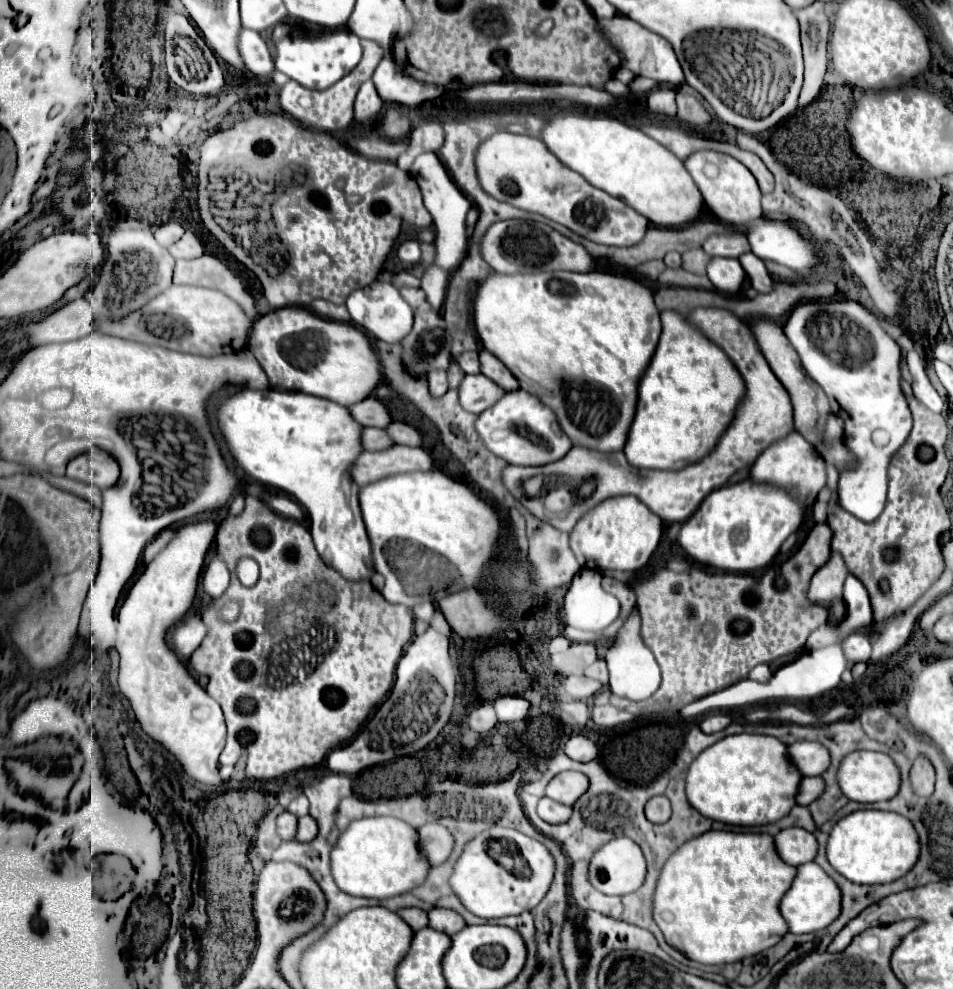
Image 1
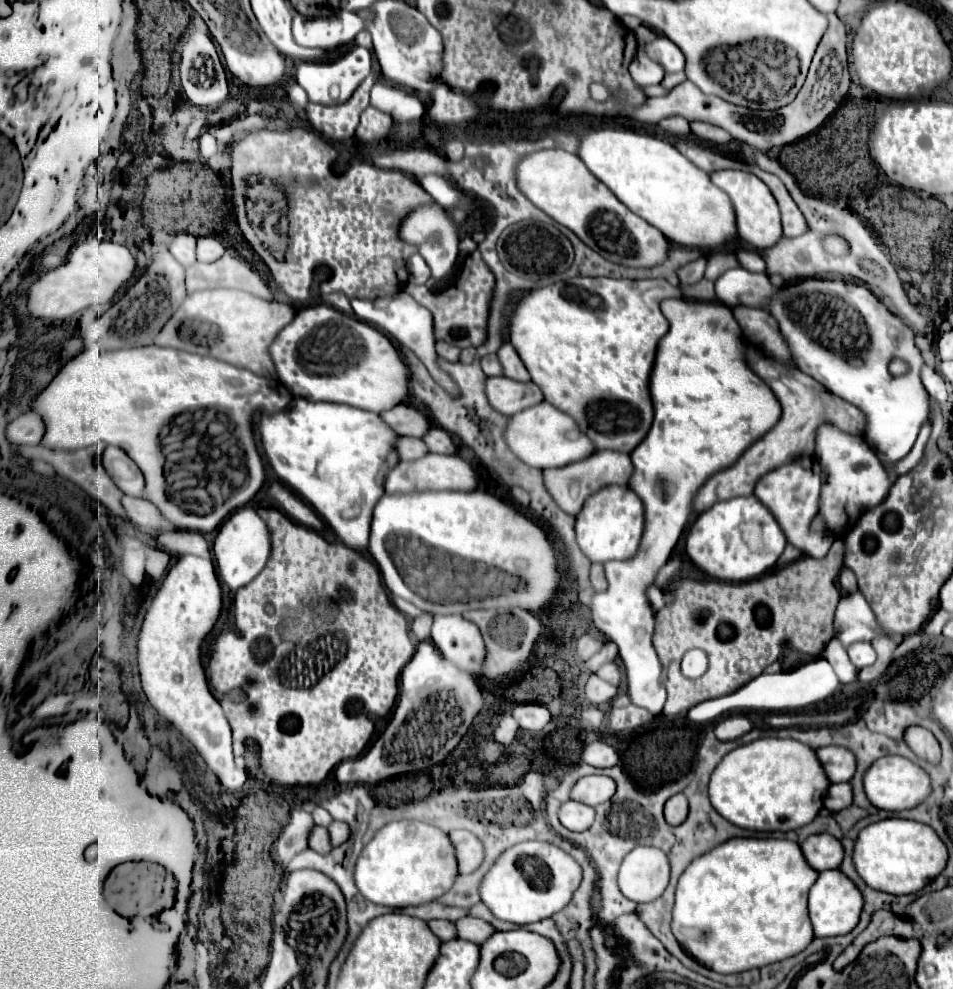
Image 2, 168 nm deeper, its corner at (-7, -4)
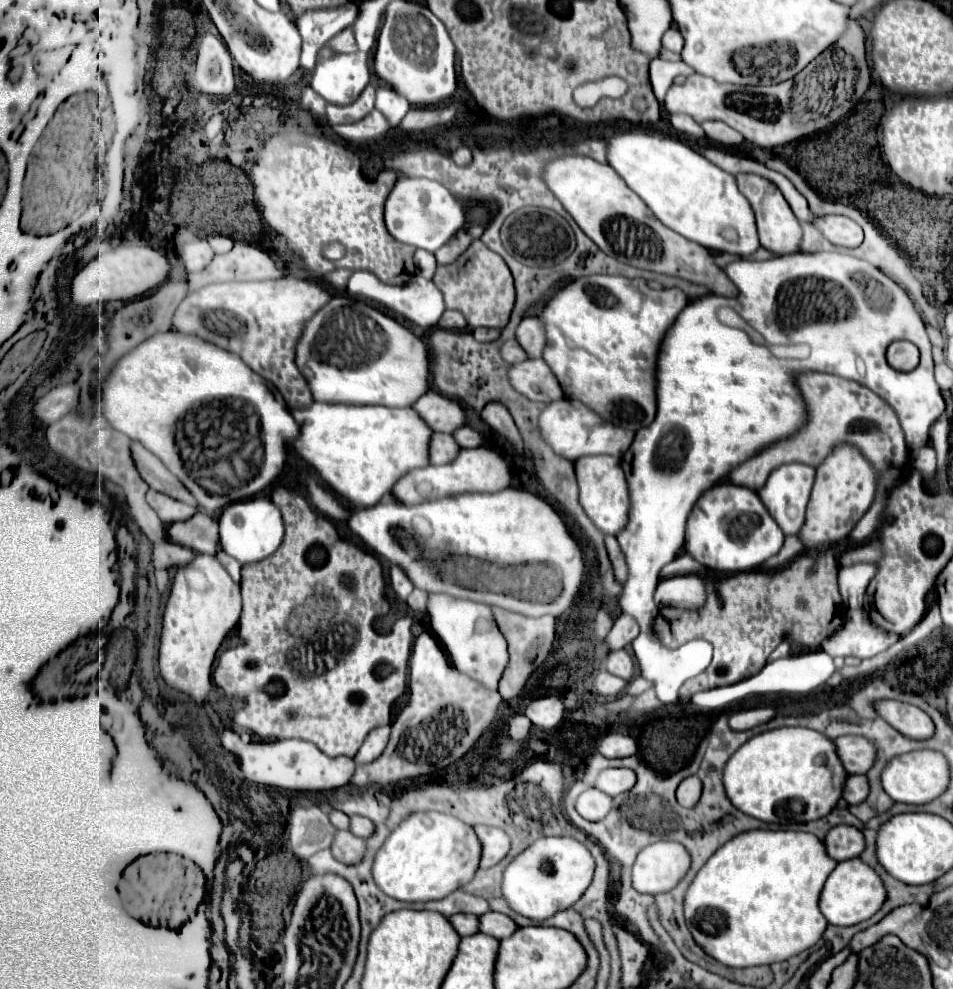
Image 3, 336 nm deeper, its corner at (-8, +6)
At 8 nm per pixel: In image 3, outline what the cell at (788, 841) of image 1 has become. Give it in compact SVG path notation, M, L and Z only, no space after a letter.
M834 826L826 840L826 850L828 854L836 860L836 862L844 862L844 860L850 860L850 858L856 858L864 852L866 848L866 842L864 842L864 834L854 828L854 826Z

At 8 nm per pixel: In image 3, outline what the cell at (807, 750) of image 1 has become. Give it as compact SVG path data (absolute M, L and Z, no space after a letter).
M840 736L834 744L848 774L866 774L876 762L876 746L864 736Z

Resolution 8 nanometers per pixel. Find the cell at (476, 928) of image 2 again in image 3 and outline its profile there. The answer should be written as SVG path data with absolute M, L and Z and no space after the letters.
M486 912L484 916L480 916L480 932L494 936L498 940L512 936L512 932L516 932L516 930L518 930L518 924L512 918L508 918L506 914Z

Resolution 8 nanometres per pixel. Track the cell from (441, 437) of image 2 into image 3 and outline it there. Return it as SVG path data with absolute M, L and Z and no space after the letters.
M470 426L458 428L458 430L454 432L454 438L456 438L456 442L460 444L460 448L478 448L478 446L484 444L484 436L482 436L478 430L470 428Z

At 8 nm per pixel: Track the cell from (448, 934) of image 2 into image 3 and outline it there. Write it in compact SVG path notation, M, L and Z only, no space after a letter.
M454 914L448 920L460 936L472 936L472 934L480 932L478 930L478 926L480 926L478 916L474 916L474 914Z

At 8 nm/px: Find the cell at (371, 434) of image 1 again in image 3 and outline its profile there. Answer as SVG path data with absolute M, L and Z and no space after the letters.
M434 434L432 442L430 442L430 460L432 464L448 464L448 460L452 460L452 456L456 456L456 452L460 452L460 446L456 444L456 440L452 440L452 434Z

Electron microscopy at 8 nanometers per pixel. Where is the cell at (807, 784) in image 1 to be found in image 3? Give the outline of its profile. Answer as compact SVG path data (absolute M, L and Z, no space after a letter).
M848 776L842 796L848 804L862 804L866 800L868 792L870 792L870 786L868 786L866 776Z

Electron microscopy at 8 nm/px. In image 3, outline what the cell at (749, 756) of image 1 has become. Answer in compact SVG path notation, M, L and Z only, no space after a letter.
M776 728L750 738L724 768L724 788L732 804L762 822L802 824L828 816L848 778L836 746L810 728Z

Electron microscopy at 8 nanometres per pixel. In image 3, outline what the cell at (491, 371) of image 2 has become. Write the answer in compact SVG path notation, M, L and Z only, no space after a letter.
M508 340L502 344L502 358L510 364L516 364L516 362L524 362L528 360L528 354L524 352L524 348L520 348L520 344L516 344L516 340Z

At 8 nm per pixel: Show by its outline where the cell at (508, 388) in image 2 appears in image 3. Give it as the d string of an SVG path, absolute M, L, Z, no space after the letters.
M542 358L514 364L510 368L510 382L520 394L528 396L534 402L548 404L552 400L564 398L556 376L552 376L552 370Z

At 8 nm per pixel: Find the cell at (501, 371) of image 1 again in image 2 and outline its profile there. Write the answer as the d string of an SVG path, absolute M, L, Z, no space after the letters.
M505 342L505 344L499 348L497 358L499 358L501 366L503 366L503 376L507 376L507 378L511 378L511 380L517 380L517 382L529 382L529 380L531 380L531 378L529 378L529 372L525 370L523 362L519 360L517 352L513 350L513 346L511 346L509 342Z

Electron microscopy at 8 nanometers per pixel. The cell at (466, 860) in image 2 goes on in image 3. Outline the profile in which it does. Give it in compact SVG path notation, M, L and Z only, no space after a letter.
M474 826L474 830L482 842L480 868L496 866L510 852L510 836L504 830L492 826Z

